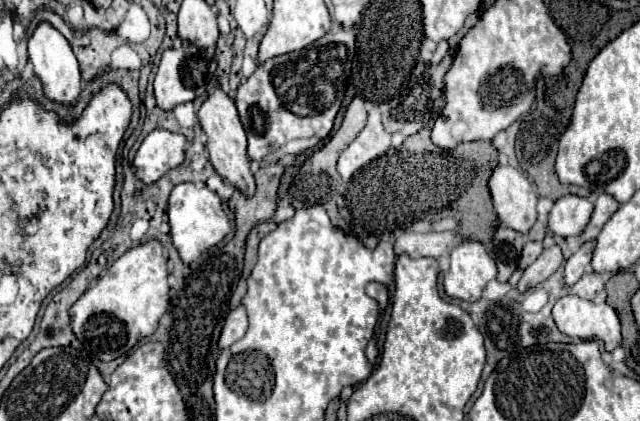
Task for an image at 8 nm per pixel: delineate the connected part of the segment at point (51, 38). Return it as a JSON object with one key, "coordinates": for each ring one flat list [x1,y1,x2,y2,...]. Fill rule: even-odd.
{"coordinates":[[47,22,39,24,33,36,29,38,29,62,33,64,35,76,43,84,43,94,51,102,59,102,65,106,75,106,79,94,81,94,81,72,77,58,73,56,73,50,69,48,69,42]]}

